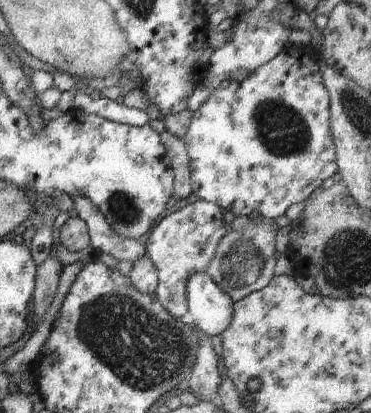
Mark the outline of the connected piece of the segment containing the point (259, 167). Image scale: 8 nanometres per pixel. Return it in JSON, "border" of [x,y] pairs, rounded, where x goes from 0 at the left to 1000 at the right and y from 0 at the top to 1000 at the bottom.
{"border":[[[776,107],[725,153],[674,174],[674,182],[652,199],[620,199],[620,206],[609,215],[588,211],[569,220],[566,235],[518,274],[507,317],[491,332],[509,380],[507,409],[512,409],[515,458],[523,479],[582,492],[598,508],[617,511],[631,523],[687,523],[687,518],[698,518],[712,530],[730,533],[733,528],[768,521],[784,496],[809,492],[811,487],[825,489],[852,458],[865,455],[879,433],[908,429],[911,409],[903,354],[892,327],[887,230],[868,194],[865,172],[857,160],[860,145],[863,136],[841,109],[809,111]]]}

